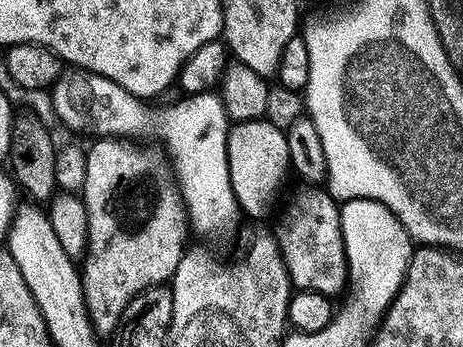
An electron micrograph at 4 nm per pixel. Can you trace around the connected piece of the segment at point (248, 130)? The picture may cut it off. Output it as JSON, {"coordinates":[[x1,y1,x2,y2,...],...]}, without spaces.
{"coordinates":[[266,119,233,123,226,134,226,151,228,152,229,180,238,207,252,218,262,218,289,173,290,157,285,131,276,128]]}

